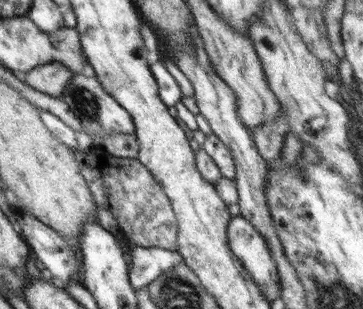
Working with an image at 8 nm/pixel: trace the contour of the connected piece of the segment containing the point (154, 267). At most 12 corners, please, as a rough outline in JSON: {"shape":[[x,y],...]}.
{"shape":[[131,249],[129,280],[135,289],[183,263],[178,251]]}

